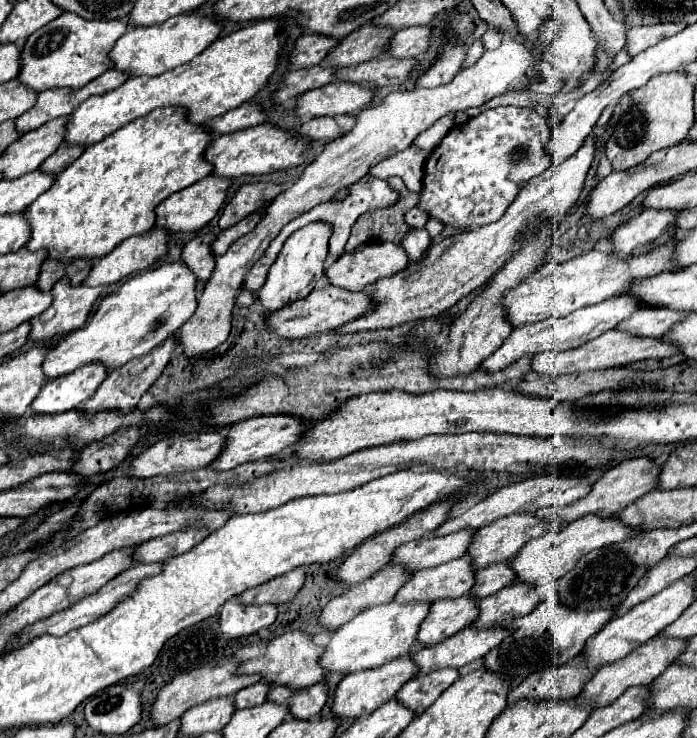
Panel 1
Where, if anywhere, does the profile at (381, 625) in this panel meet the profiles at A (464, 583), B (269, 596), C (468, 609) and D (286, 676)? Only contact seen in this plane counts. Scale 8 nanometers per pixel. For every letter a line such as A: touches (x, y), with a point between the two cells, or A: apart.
A: touches (411, 602)
B: apart
C: touches (420, 624)
D: touches (319, 663)

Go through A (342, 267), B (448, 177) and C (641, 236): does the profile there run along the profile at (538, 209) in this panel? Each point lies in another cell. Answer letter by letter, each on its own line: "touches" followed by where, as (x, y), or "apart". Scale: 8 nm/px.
A: touches (390, 275)
B: touches (510, 204)
C: apart

